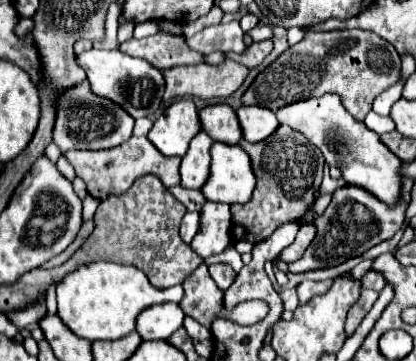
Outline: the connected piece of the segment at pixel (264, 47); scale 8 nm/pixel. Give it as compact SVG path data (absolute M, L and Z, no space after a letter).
M253 42L243 54L233 54L233 52L227 52L225 58L229 60L235 60L239 64L245 64L247 68L255 68L263 62L263 58L273 50L273 42Z

